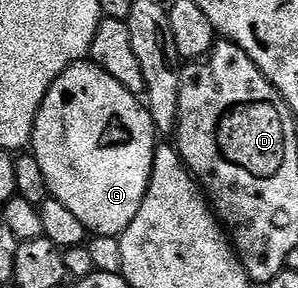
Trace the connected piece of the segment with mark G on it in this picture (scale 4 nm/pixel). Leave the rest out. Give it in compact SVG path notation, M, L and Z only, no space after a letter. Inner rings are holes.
M86 60L76 62L75 65L67 67L57 77L55 84L51 84L51 88L47 92L47 96L37 113L35 128L33 129L31 152L35 156L35 160L39 160L39 168L43 168L43 176L47 176L50 195L63 203L75 216L79 216L79 220L83 220L86 231L92 232L94 235L102 234L103 236L115 238L127 229L131 224L131 220L135 220L135 216L139 212L141 202L145 198L145 193L151 180L153 161L155 160L155 152L158 145L159 135L157 133L157 126L151 120L149 107L145 105L144 101L138 95L127 92L127 88L123 88L123 84L119 84L119 80L115 80L115 76L103 72L103 68L99 68L92 60Z

